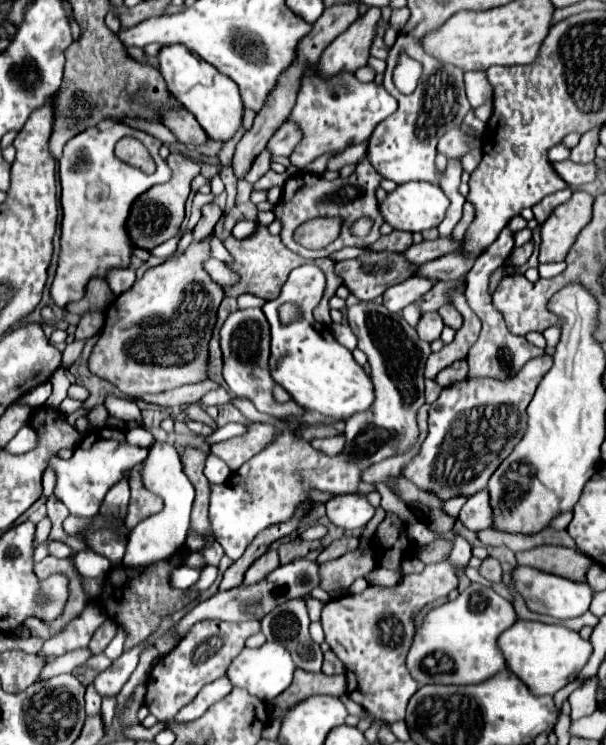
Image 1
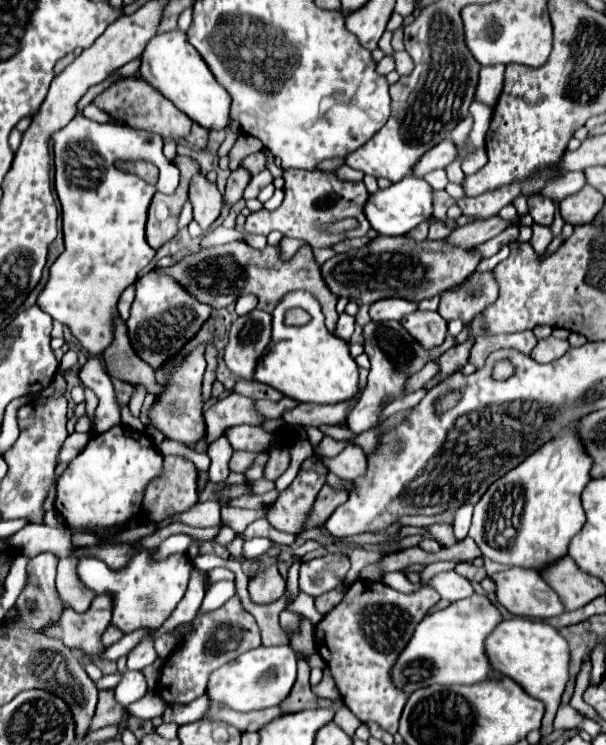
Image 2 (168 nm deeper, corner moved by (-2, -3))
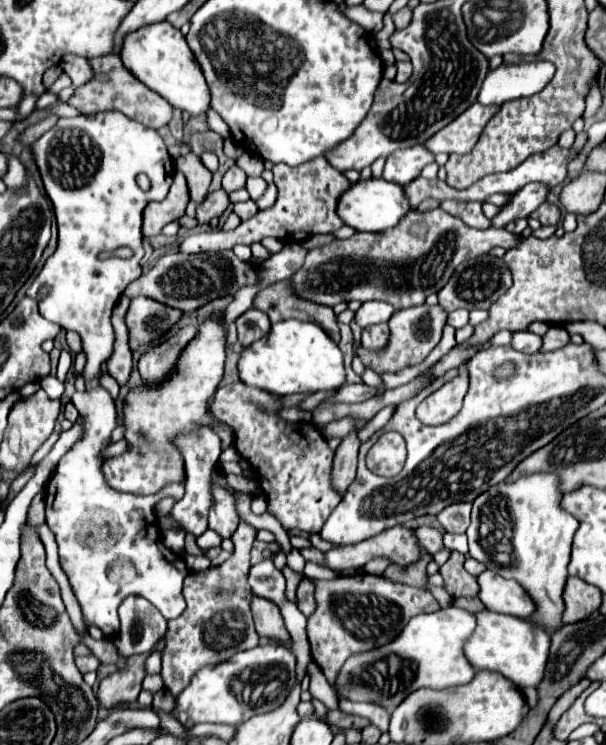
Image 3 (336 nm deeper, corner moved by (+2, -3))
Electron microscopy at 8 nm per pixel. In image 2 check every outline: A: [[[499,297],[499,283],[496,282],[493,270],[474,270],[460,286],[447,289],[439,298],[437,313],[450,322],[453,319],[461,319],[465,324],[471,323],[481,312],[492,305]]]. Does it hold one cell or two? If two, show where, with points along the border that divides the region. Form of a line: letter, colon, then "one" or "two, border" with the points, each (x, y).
A: one

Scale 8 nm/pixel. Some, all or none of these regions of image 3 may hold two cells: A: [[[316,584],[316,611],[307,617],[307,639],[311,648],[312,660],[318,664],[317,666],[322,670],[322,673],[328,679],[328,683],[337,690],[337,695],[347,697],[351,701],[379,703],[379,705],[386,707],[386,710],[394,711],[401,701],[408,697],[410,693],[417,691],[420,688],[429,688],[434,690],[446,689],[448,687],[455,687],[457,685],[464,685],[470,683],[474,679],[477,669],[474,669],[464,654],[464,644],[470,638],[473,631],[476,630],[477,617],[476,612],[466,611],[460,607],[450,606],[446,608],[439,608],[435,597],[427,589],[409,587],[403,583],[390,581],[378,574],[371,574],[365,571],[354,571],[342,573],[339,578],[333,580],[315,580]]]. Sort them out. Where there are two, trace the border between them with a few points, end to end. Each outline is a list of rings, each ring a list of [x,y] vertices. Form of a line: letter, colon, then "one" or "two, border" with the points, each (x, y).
A: two, border (439, 610), (416, 614), (397, 636), (386, 645), (352, 654), (336, 676), (337, 689)

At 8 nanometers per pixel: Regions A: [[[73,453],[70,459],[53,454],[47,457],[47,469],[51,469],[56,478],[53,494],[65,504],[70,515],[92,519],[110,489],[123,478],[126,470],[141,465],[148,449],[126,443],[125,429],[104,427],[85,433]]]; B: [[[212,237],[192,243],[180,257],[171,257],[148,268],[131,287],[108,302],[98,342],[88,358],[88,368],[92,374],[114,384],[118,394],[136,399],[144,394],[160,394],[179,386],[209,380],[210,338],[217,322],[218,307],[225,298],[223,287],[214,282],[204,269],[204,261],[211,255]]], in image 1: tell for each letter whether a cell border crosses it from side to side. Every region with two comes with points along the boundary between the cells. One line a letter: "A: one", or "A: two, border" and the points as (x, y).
A: one
B: one

